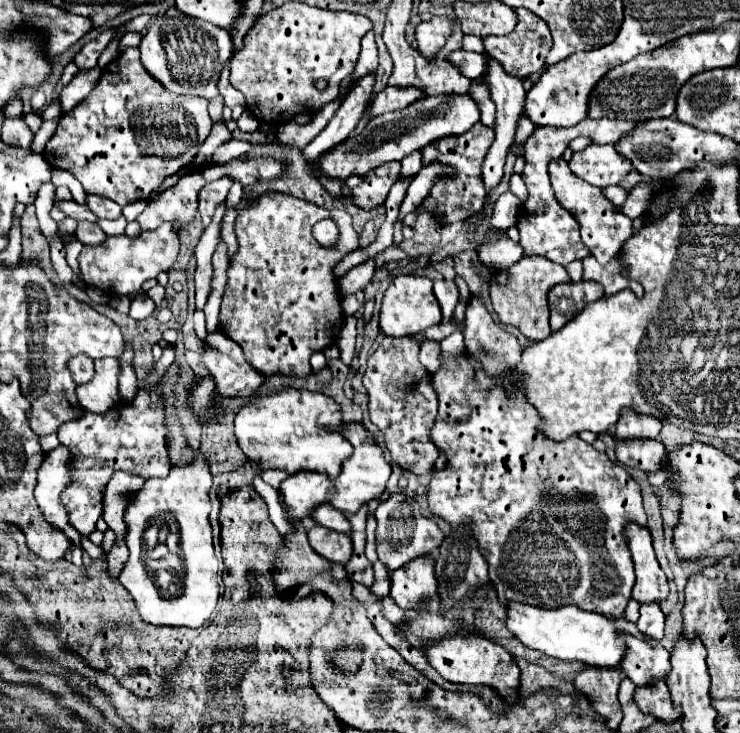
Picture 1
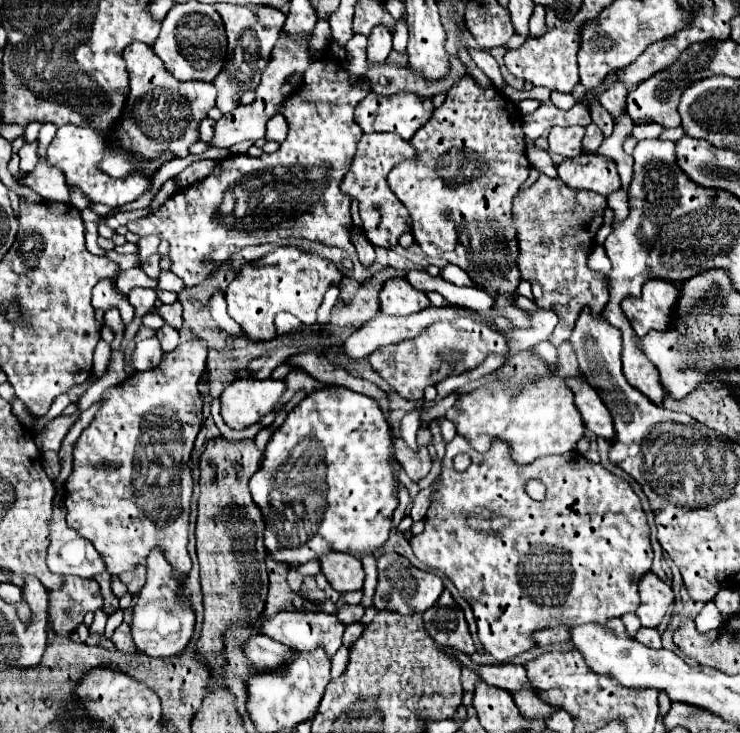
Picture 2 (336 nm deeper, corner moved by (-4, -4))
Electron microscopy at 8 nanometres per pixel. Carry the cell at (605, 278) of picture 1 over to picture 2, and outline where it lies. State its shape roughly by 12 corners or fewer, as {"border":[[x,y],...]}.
{"border":[[645,281],[621,303],[637,337],[671,327],[679,289]]}

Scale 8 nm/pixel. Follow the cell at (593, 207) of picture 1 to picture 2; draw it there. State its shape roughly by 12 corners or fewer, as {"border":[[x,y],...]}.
{"border":[[535,145],[526,157],[533,169],[557,177],[551,155]]}

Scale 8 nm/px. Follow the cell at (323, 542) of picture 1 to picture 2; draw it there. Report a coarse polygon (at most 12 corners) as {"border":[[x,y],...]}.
{"border":[[345,553],[321,557],[321,571],[339,593],[359,591],[361,561]]}

